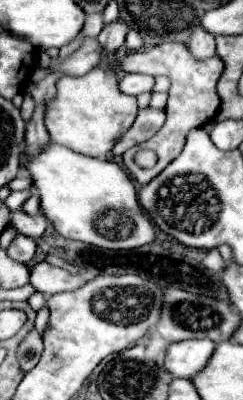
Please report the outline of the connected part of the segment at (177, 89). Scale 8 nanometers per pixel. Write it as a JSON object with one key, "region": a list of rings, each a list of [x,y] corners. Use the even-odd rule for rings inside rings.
{"region":[[[162,43],[152,47],[150,51],[138,51],[128,55],[122,63],[120,63],[122,71],[126,73],[146,73],[146,75],[166,75],[170,77],[172,85],[168,89],[168,103],[166,103],[166,123],[164,127],[146,143],[140,143],[132,149],[128,149],[124,153],[124,165],[126,169],[132,173],[132,177],[136,177],[136,181],[140,185],[150,183],[172,159],[176,159],[180,155],[180,151],[184,149],[186,143],[186,135],[190,129],[194,127],[202,127],[212,119],[212,107],[218,107],[218,95],[216,95],[216,83],[222,75],[222,61],[218,57],[212,57],[208,61],[194,61],[188,47],[184,43]],[[140,149],[152,149],[158,155],[158,163],[150,169],[142,169],[134,163],[134,153]]]}

